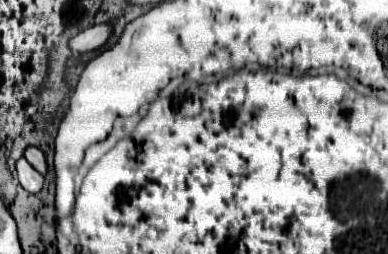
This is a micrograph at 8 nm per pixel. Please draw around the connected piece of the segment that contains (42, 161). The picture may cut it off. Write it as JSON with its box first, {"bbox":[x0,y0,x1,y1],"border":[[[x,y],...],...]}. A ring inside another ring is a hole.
{"bbox":[24,146,48,176],"border":[[[36,146],[26,148],[24,158],[26,158],[26,160],[28,160],[28,162],[30,162],[42,176],[46,176],[46,172],[48,172],[48,164],[46,164],[46,156],[42,154],[40,148],[36,148]]]}

